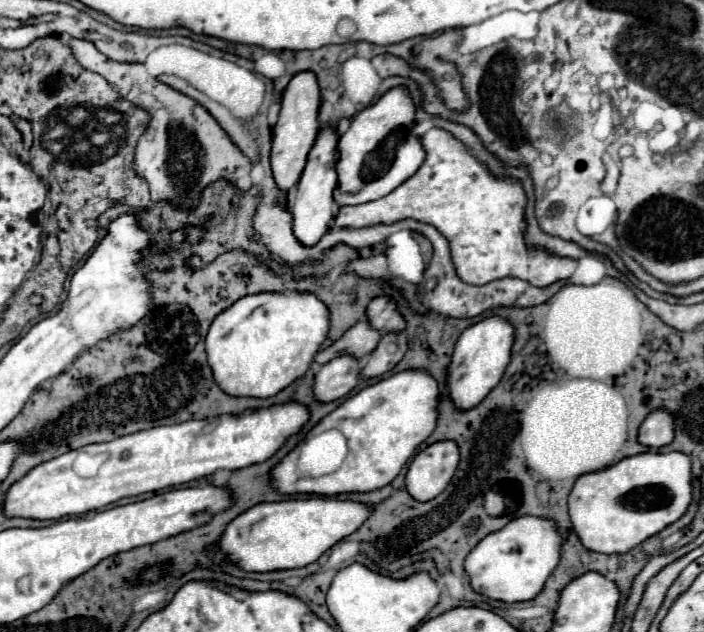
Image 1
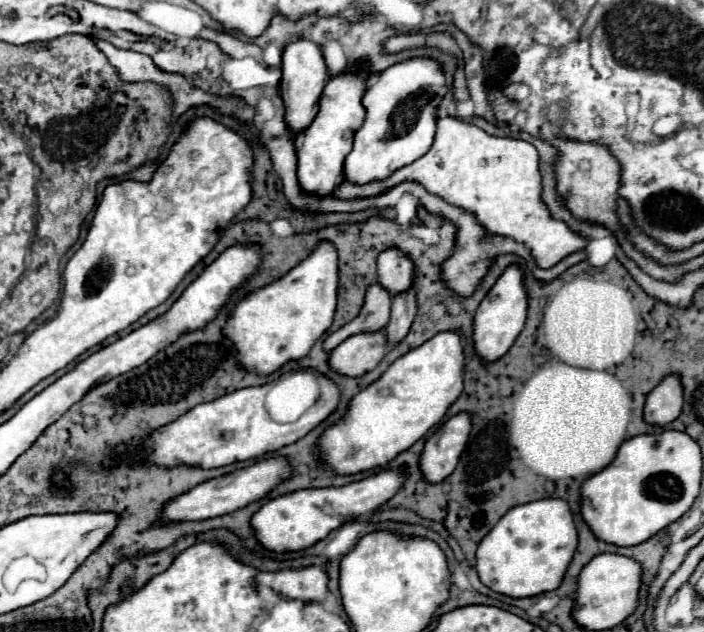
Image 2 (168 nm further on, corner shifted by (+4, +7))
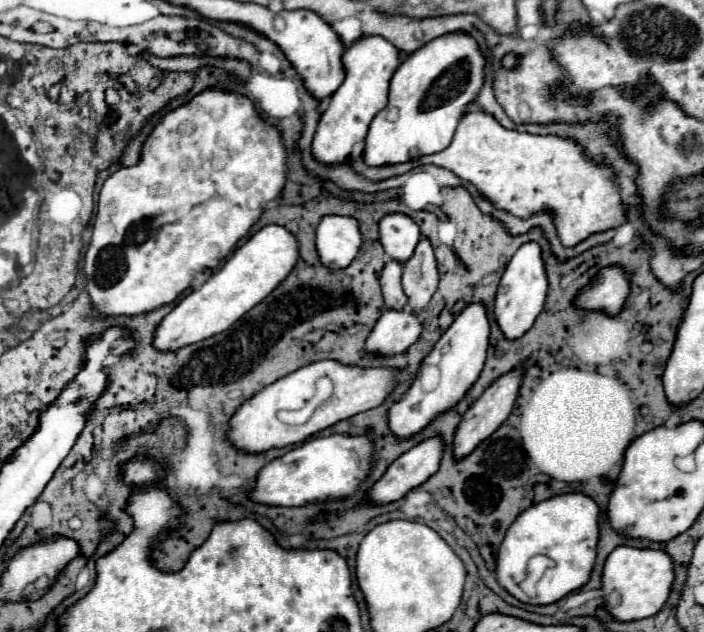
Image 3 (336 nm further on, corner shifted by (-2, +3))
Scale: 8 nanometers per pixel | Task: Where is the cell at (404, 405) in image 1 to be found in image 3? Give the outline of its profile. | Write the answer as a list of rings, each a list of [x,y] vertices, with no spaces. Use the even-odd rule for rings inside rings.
[[[482,302],[468,304],[422,362],[414,386],[404,394],[400,402],[396,402],[390,408],[388,412],[390,428],[398,438],[410,438],[418,434],[438,414],[452,408],[456,402],[464,398],[466,390],[478,380],[482,372],[486,350],[490,346],[488,338],[490,338],[490,320],[486,314],[486,306]]]

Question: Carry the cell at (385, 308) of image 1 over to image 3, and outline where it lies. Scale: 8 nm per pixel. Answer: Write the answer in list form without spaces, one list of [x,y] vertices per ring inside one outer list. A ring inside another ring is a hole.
[[[386,214],[380,220],[380,242],[386,254],[394,260],[406,262],[420,240],[418,224],[406,214]]]

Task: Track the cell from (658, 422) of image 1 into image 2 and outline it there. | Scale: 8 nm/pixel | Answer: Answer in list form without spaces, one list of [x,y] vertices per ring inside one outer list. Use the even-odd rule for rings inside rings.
[[[666,376],[646,398],[644,420],[654,426],[666,426],[680,416],[682,386],[678,376]]]

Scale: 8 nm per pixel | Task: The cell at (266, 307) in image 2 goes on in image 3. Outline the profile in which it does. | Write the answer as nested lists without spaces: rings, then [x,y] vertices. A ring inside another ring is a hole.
[[[328,214],[316,228],[316,250],[328,268],[346,268],[362,246],[360,222],[352,216]]]

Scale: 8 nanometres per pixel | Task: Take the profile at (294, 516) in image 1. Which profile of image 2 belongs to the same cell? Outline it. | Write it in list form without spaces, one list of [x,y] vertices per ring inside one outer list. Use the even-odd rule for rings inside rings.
[[[386,470],[376,476],[340,486],[340,488],[310,488],[310,490],[296,490],[274,500],[268,500],[260,506],[250,518],[250,528],[254,538],[270,552],[298,552],[304,548],[314,546],[316,542],[324,540],[332,530],[340,528],[346,522],[356,520],[358,516],[380,508],[388,502],[398,488],[402,486],[404,476],[402,470]]]

